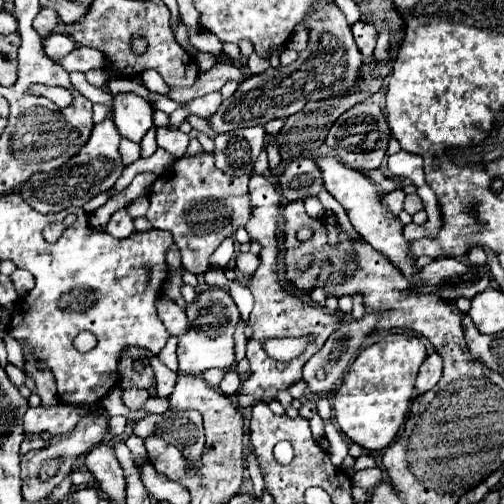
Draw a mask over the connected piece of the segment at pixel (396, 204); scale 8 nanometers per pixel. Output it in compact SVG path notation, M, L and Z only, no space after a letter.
M394 189L394 191L386 193L386 195L382 195L382 201L384 201L388 213L392 213L396 217L402 211L402 205L404 205L404 191L402 189Z

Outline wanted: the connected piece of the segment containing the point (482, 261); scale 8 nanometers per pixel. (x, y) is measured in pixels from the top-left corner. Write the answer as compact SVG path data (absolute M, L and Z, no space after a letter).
M472 247L468 253L466 253L466 259L470 265L486 265L488 263L488 255L482 247Z

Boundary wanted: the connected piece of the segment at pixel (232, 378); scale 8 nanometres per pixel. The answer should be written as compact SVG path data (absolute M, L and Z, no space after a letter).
M228 371L224 375L224 379L220 381L218 389L220 389L225 395L233 395L238 391L240 387L240 377L234 373L234 371Z

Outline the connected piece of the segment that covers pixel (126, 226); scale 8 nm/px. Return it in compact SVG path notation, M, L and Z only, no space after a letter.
M120 209L120 211L116 211L116 213L110 217L106 229L108 229L108 233L112 233L114 237L128 237L128 235L134 233L134 221L132 221L132 217L126 213L126 209Z

